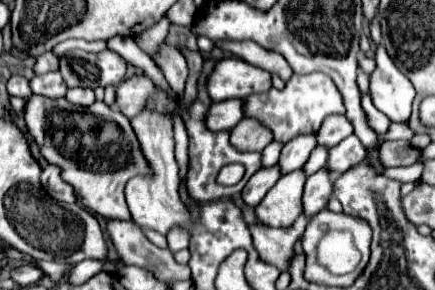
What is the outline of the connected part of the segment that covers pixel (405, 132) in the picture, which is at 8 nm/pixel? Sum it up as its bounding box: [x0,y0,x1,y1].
[379,122,413,141]

